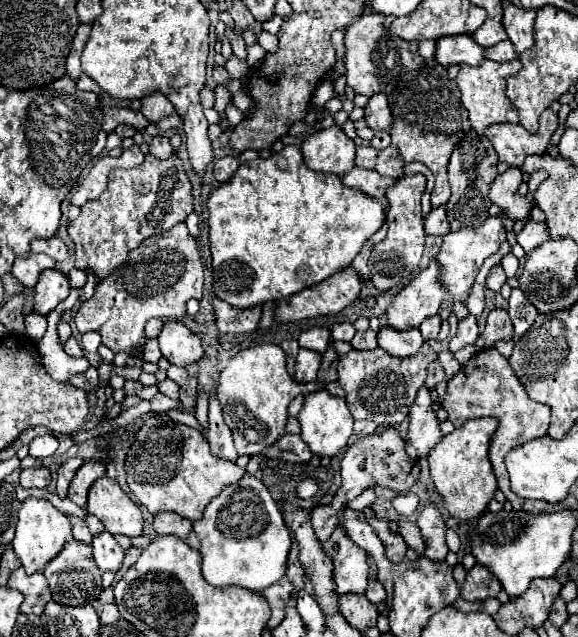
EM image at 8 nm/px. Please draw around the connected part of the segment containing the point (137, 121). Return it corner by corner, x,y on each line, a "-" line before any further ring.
105,108
105,132
109,134
119,124
131,124
137,130
143,130
149,122
131,108

